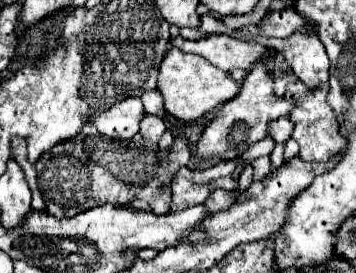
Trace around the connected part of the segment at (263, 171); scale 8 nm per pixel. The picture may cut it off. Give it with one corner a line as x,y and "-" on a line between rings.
261,156
261,158
253,160
253,162
251,162
251,166
253,166
253,170
255,170
253,180
257,180
257,182
271,174
271,160
269,160
269,156

